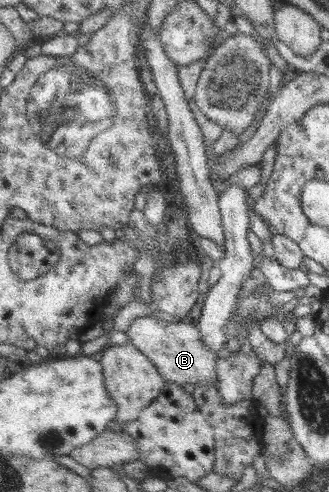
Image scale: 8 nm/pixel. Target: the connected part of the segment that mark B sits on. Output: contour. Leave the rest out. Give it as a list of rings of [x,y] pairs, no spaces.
[[[142,316],[133,321],[126,333],[130,341],[150,357],[158,372],[164,377],[165,383],[177,384],[178,387],[198,383],[217,385],[218,355],[205,344],[204,336],[194,324],[182,321],[170,323],[153,316]]]

